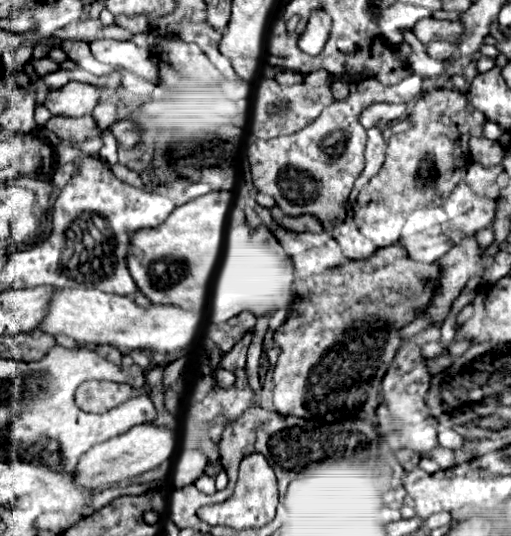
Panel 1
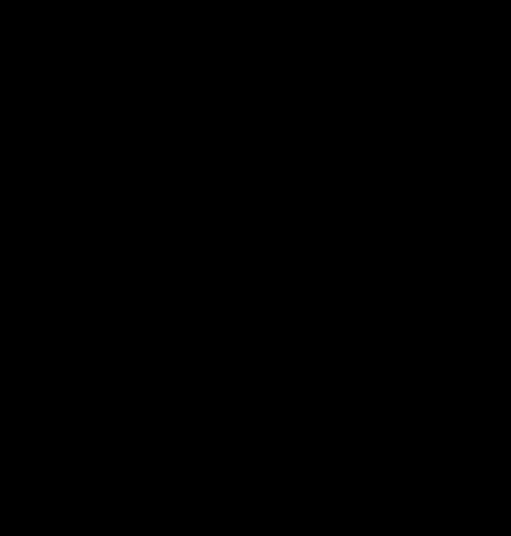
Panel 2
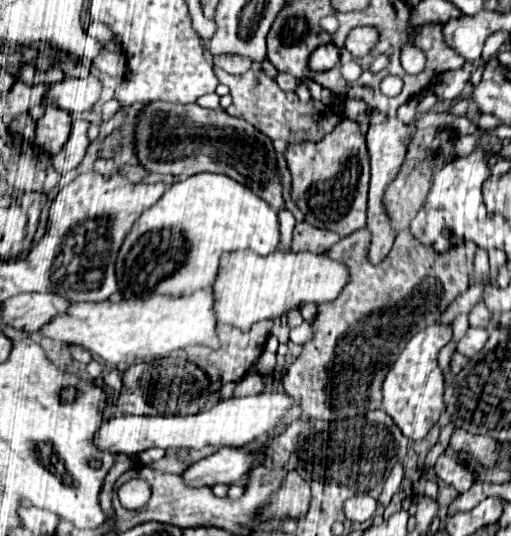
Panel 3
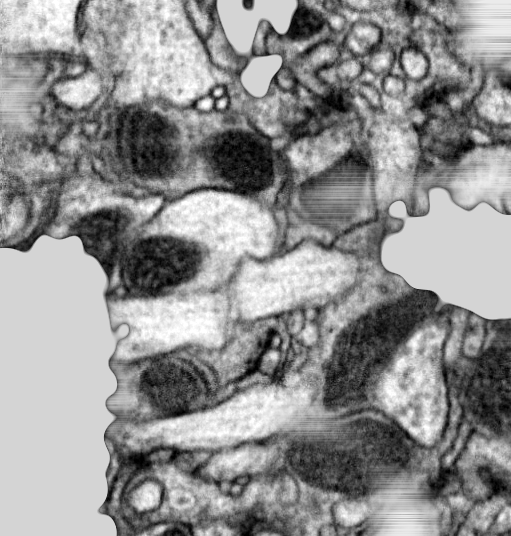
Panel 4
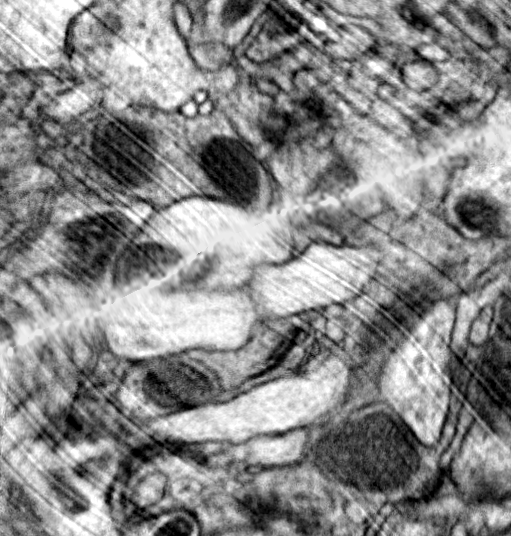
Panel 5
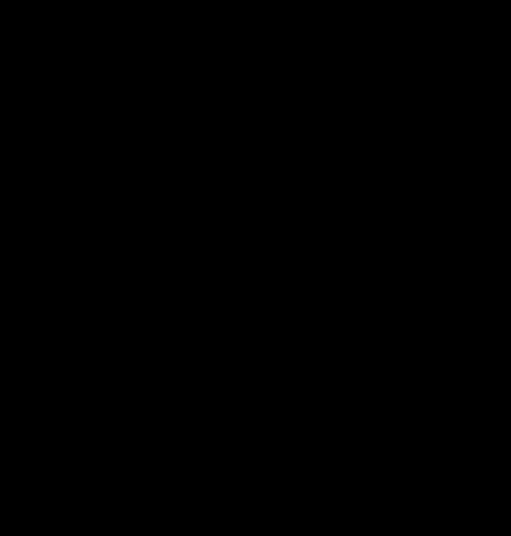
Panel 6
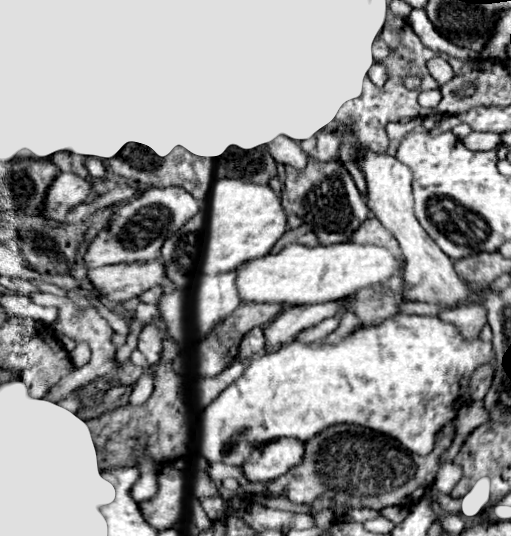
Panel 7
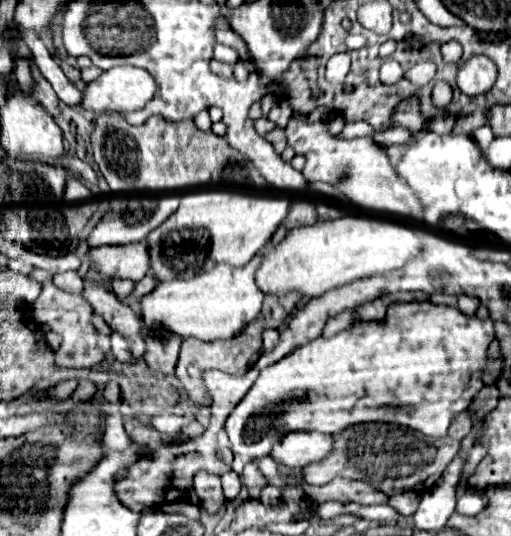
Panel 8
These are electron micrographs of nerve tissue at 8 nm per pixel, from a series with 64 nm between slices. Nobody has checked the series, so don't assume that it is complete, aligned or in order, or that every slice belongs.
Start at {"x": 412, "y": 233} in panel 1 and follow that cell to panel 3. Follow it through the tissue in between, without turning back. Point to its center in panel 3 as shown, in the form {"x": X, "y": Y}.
{"x": 454, "y": 209}

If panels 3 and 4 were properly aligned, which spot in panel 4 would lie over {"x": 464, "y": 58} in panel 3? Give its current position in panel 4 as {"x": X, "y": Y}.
{"x": 465, "y": 67}

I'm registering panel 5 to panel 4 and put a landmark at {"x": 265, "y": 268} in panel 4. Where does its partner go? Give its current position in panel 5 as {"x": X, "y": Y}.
{"x": 279, "y": 271}

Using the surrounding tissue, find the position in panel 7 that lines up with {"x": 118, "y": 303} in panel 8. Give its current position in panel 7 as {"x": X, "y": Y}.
{"x": 145, "y": 313}

